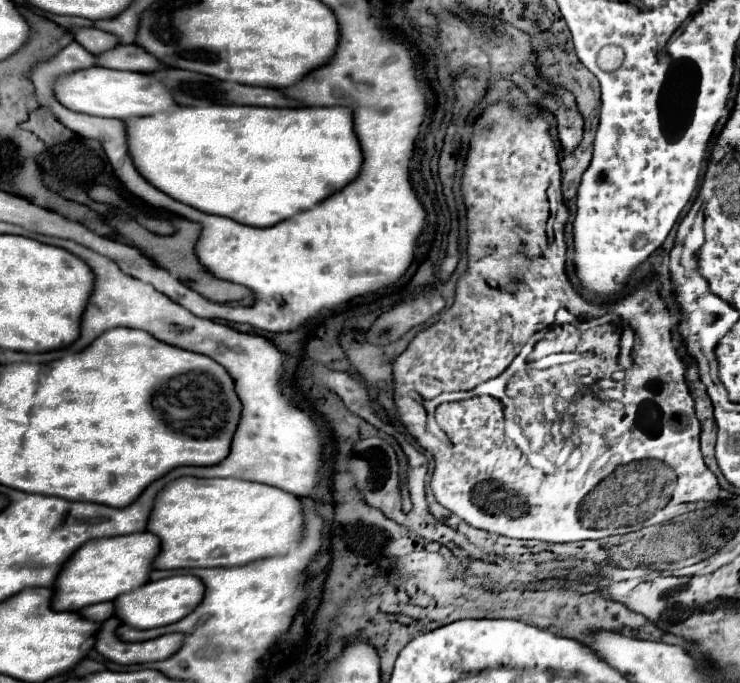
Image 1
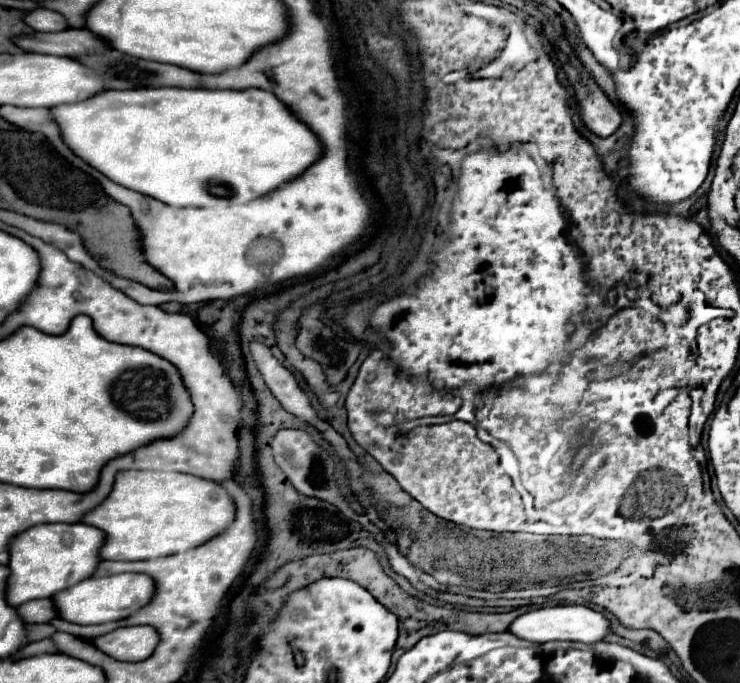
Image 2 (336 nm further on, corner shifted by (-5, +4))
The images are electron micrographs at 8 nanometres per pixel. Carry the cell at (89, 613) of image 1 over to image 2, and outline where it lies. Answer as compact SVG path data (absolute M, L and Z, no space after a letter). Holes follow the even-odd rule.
M44 598L44 600L32 600L32 602L24 602L22 606L16 608L16 612L20 614L20 618L28 624L40 624L40 622L50 622L50 616L56 616L56 610L52 606L52 600Z

